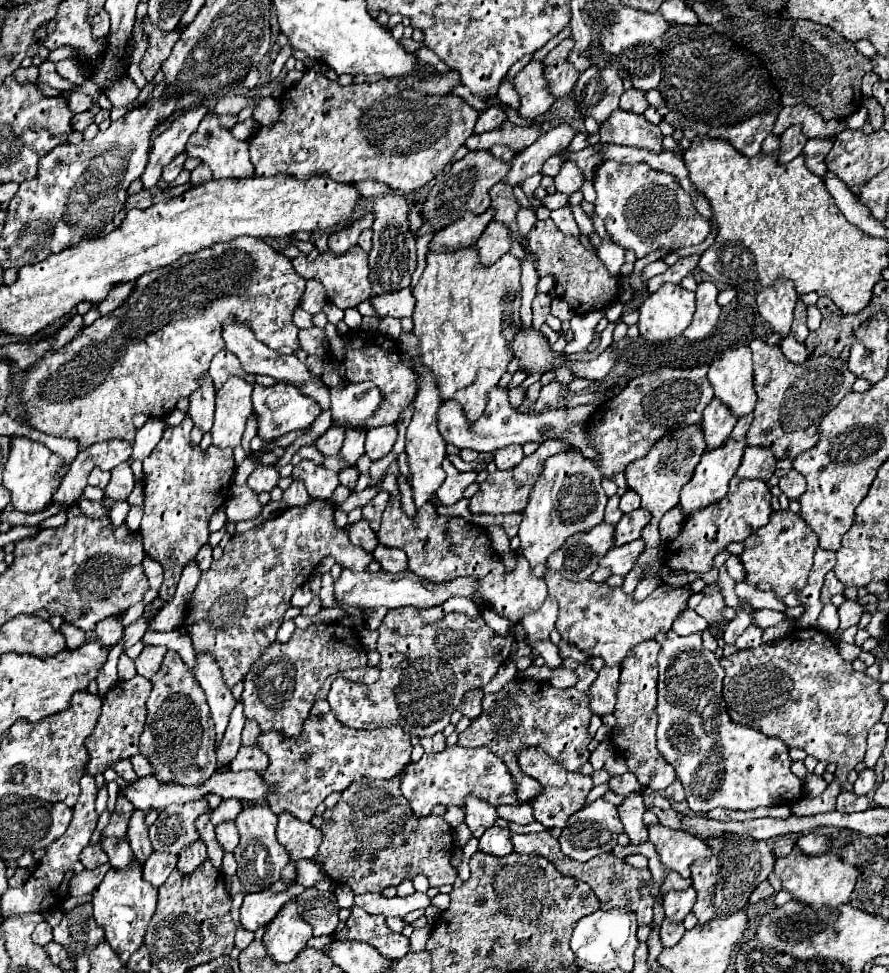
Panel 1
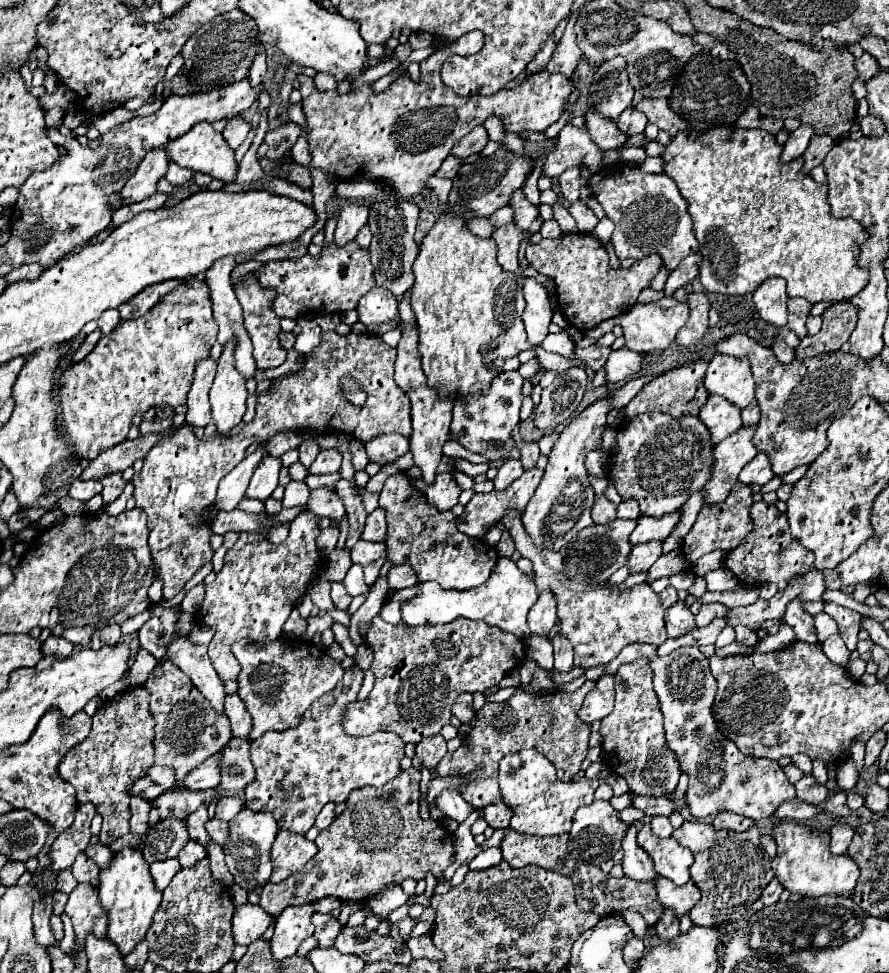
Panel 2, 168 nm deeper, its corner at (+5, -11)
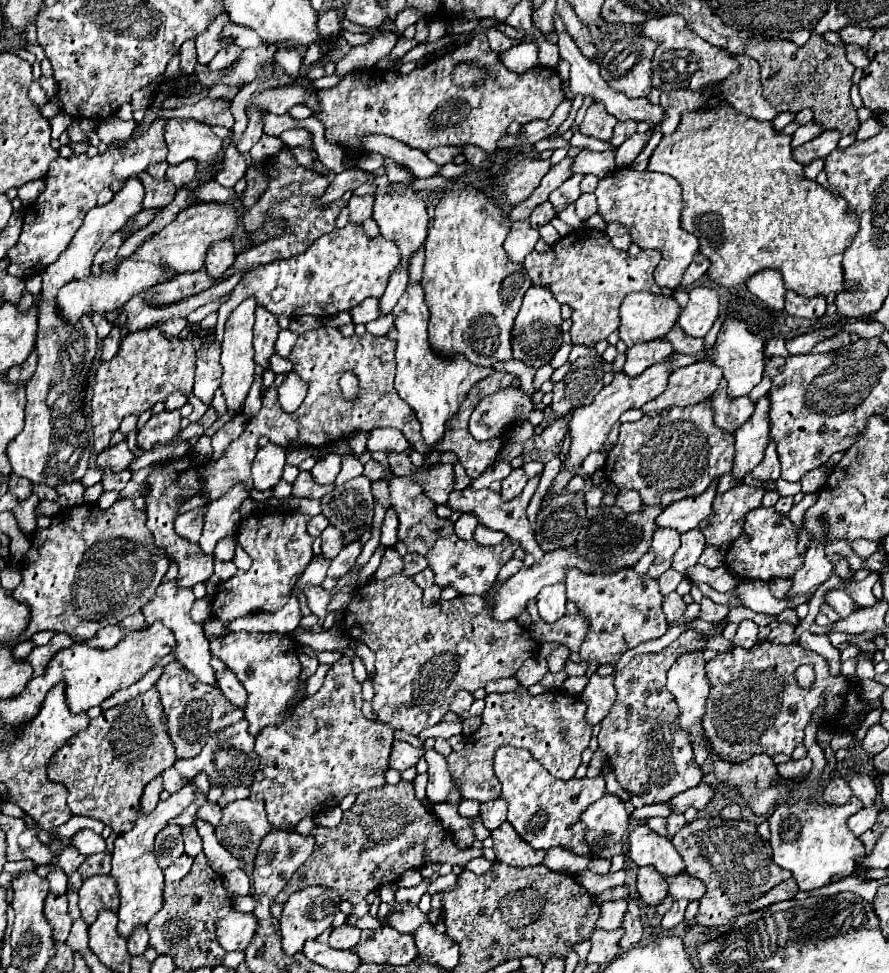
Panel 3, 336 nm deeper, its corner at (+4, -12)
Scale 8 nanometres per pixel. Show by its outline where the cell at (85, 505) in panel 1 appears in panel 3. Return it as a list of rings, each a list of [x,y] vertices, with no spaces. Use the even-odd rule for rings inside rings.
[[[38,484],[38,486],[34,486],[32,488],[32,492],[40,498],[40,500],[58,500],[60,496],[58,496],[58,492],[54,490],[54,488],[50,488],[50,486],[46,486],[46,484]]]

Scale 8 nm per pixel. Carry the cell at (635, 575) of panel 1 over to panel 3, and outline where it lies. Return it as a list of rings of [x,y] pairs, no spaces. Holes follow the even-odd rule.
[[[694,528],[694,530],[682,534],[682,544],[680,544],[680,548],[676,550],[676,554],[672,558],[672,570],[684,574],[688,568],[692,568],[698,562],[702,550],[704,550],[702,532],[698,532]]]

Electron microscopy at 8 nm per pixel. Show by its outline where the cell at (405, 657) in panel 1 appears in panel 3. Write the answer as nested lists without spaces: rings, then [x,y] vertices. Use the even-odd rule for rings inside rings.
[[[394,574],[382,582],[370,580],[362,588],[354,590],[346,608],[344,628],[360,630],[358,638],[376,654],[376,694],[372,700],[376,722],[384,722],[394,730],[418,736],[422,730],[442,722],[456,692],[474,692],[492,680],[514,676],[524,660],[538,654],[538,644],[516,620],[496,622],[490,620],[490,616],[482,616],[478,608],[482,608],[482,596],[456,596],[454,600],[438,600],[432,606],[424,606],[422,590],[404,574]]]

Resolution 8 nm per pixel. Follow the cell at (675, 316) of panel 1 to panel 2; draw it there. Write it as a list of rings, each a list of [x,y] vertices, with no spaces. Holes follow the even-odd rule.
[[[665,297],[657,303],[647,303],[647,305],[633,305],[627,309],[623,315],[608,319],[599,325],[585,332],[585,336],[594,340],[599,340],[605,333],[610,332],[615,325],[623,327],[623,337],[625,337],[625,347],[637,353],[651,353],[651,351],[661,351],[665,349],[677,335],[677,331],[685,325],[689,319],[689,307],[687,303],[679,303],[671,297]]]

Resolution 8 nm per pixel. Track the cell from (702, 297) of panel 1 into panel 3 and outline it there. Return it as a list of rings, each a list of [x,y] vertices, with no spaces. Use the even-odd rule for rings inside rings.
[[[692,288],[690,302],[682,310],[678,324],[686,336],[706,336],[718,318],[718,292],[712,288]]]

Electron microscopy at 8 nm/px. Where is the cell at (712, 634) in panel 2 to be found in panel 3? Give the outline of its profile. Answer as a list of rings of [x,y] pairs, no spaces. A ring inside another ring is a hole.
[[[690,628],[684,634],[680,634],[668,648],[654,654],[638,654],[630,660],[628,666],[624,666],[620,672],[614,674],[618,698],[616,698],[614,708],[610,710],[610,716],[606,716],[606,720],[602,720],[600,724],[602,728],[598,734],[598,744],[606,752],[608,762],[612,770],[616,772],[620,786],[626,792],[642,796],[646,804],[664,804],[678,792],[684,792],[700,784],[702,770],[692,762],[694,758],[692,746],[686,740],[686,736],[682,736],[682,730],[678,728],[678,706],[674,704],[674,698],[666,690],[666,672],[674,664],[674,660],[680,658],[680,654],[686,654],[690,650],[706,650],[710,640],[712,640],[710,636],[702,634],[696,628]]]

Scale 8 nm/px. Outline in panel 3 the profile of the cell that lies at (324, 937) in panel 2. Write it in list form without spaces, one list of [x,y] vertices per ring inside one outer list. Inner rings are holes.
[[[342,924],[342,926],[332,928],[328,944],[332,948],[350,950],[350,948],[354,948],[354,944],[358,944],[358,940],[360,940],[360,928],[352,926],[352,924]]]

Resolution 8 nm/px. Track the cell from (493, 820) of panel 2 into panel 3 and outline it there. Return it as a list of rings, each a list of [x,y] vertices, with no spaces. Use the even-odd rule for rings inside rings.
[[[502,798],[484,802],[480,806],[480,816],[488,830],[496,830],[506,820],[506,802]]]

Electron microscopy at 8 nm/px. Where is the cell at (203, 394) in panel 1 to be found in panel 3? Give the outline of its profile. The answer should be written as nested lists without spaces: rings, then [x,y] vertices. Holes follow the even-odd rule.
[[[212,340],[196,354],[196,380],[194,380],[194,396],[200,398],[206,406],[210,406],[214,392],[220,386],[222,366],[220,366],[220,344]]]

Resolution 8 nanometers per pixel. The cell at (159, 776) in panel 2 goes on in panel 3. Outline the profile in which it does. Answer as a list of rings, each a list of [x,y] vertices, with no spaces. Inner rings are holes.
[[[242,718],[238,724],[232,724],[230,728],[226,728],[226,734],[222,732],[222,736],[218,736],[218,740],[210,740],[210,744],[206,744],[206,748],[202,748],[198,758],[190,758],[190,760],[176,760],[174,768],[180,772],[182,778],[192,780],[198,772],[206,772],[210,778],[210,784],[216,786],[250,786],[254,772],[258,768],[258,756],[254,754],[254,738],[248,734],[248,724]]]

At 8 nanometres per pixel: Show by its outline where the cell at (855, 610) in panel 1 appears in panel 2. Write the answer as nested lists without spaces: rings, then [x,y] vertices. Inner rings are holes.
[[[825,603],[825,613],[829,613],[837,625],[839,625],[839,633],[843,637],[843,641],[847,643],[849,651],[857,649],[857,633],[861,631],[861,615],[857,611],[851,611],[847,607],[841,607],[837,603]]]

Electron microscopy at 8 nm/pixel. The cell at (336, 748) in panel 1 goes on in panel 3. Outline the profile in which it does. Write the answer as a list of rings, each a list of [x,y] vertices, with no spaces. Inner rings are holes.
[[[344,656],[330,668],[322,688],[314,696],[302,700],[302,704],[298,704],[294,716],[286,720],[286,724],[280,724],[278,728],[264,728],[258,734],[254,752],[260,758],[260,766],[250,786],[250,800],[262,800],[266,804],[268,822],[272,826],[276,828],[296,826],[306,816],[316,816],[324,808],[338,806],[342,798],[348,794],[360,794],[364,790],[382,788],[386,784],[394,730],[386,728],[386,724],[378,724],[364,718],[360,712],[360,704],[362,704],[362,686],[354,678],[350,658]]]

